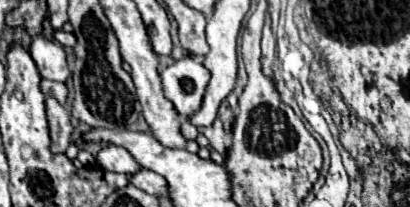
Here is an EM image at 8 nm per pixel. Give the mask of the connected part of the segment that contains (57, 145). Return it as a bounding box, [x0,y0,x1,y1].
[46,97,72,153]

